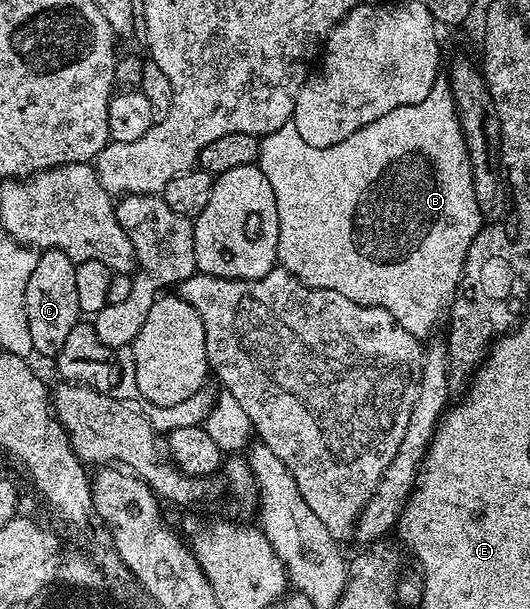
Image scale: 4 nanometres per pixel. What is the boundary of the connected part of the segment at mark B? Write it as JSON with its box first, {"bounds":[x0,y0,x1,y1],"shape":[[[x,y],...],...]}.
{"bounds":[256,78,483,337],"shape":[[[438,78],[437,84],[415,105],[403,105],[399,109],[391,109],[391,113],[383,113],[379,121],[371,121],[371,125],[363,125],[351,137],[342,143],[330,147],[307,145],[303,137],[299,137],[299,129],[295,129],[292,121],[285,123],[275,133],[261,139],[261,151],[257,155],[256,166],[261,168],[263,177],[271,181],[271,189],[275,193],[275,205],[279,209],[279,245],[277,246],[277,262],[295,277],[302,279],[308,287],[331,289],[335,293],[343,293],[343,297],[351,297],[364,307],[382,307],[407,329],[407,333],[424,337],[437,327],[437,322],[446,318],[449,304],[463,273],[463,265],[467,261],[467,251],[471,249],[471,241],[482,229],[483,216],[479,209],[479,201],[475,197],[475,181],[471,177],[471,157],[467,153],[467,145],[463,137],[463,129],[459,125],[457,106],[453,100],[453,90],[449,88],[448,78]]]}

